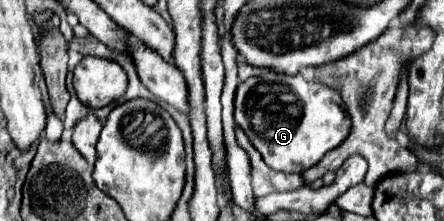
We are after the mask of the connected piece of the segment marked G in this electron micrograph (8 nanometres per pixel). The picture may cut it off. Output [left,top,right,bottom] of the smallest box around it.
[234,72,350,172]

